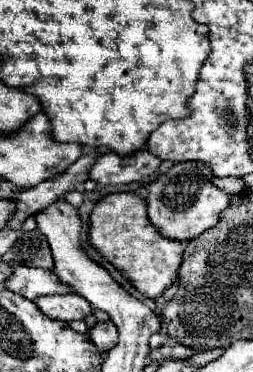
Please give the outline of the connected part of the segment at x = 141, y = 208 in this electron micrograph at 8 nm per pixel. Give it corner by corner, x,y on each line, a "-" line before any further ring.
112,193
94,205
88,241
108,263
122,271
138,293
148,299
158,299
178,277
184,245
180,245
180,241
164,241
164,237
152,229
144,199
136,197
134,193

